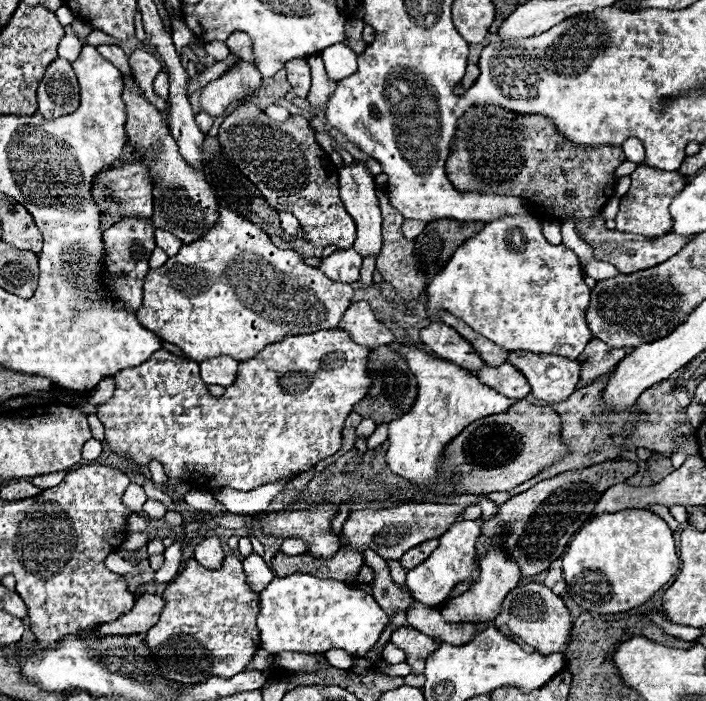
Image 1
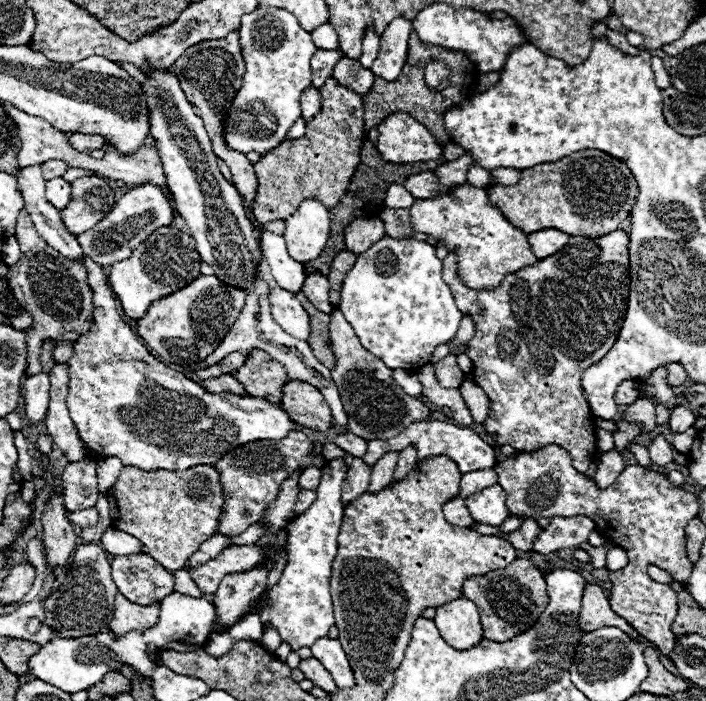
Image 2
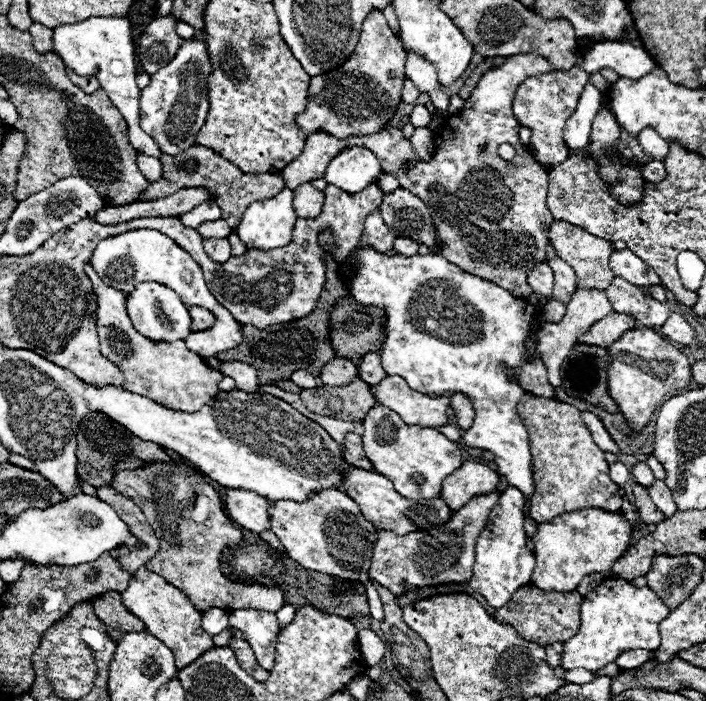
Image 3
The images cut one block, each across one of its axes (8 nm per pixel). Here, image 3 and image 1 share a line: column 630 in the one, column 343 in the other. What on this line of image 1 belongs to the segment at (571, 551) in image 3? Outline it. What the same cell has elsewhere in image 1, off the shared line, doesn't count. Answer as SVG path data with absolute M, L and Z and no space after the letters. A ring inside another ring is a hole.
M412 502L412 504L396 504L386 506L380 510L364 508L356 510L348 516L348 520L342 526L342 538L348 546L362 552L362 546L370 546L374 552L378 552L386 560L400 560L408 548L414 548L416 544L422 544L424 540L440 538L448 528L456 522L462 522L462 506L456 504L426 504L426 502Z

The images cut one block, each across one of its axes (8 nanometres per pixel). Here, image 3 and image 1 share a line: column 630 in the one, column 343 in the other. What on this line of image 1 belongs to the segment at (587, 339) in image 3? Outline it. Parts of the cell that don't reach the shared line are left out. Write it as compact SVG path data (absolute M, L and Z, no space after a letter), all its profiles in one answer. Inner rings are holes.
M354 302L340 320L340 330L346 330L358 344L366 348L378 348L394 342L392 330L388 330L370 310L368 302Z

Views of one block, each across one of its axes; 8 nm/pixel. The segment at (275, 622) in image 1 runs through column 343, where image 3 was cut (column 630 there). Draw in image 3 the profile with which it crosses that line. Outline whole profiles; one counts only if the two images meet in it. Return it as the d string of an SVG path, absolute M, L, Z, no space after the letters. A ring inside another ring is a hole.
M606 578L596 590L584 596L580 614L582 620L576 636L564 642L562 666L600 670L608 662L614 662L622 650L656 650L660 646L658 622L662 622L670 610L648 586L636 588L632 582L622 578Z

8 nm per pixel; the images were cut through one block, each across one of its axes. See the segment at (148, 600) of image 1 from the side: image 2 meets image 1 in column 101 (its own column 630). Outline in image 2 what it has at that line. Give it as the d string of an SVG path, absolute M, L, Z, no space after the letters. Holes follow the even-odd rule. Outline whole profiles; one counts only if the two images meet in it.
M586 584L586 594L582 594L582 614L578 626L584 632L592 632L602 626L616 626L630 636L634 634L634 628L610 608L604 590L596 584Z

